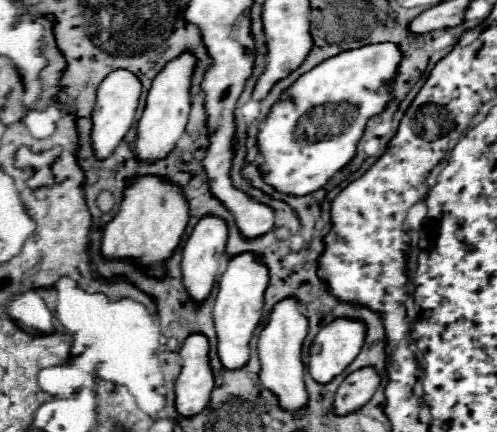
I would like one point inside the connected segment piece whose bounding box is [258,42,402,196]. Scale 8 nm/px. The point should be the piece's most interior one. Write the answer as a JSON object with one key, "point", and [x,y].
{"point":[304,143]}

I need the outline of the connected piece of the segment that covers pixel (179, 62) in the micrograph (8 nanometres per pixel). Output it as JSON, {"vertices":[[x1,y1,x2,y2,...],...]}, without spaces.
{"vertices":[[186,50,174,60,166,62,162,72,152,80,152,88,146,98,146,110,138,122,138,138,136,138,136,156,142,160,158,160,164,158,172,148,176,146,178,138,184,132,188,114,190,114,190,86,194,78,194,68,198,64,198,58,194,52]]}

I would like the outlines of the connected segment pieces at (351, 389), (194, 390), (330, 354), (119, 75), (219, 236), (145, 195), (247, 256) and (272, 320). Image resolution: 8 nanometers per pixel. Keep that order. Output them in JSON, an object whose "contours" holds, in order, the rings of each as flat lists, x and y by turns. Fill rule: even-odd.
{"contours":[[[364,366,348,374,336,392,336,400,334,400,336,414,358,412,372,398,378,384,380,384,380,376,372,366]],[[200,332,190,334,180,346,182,372,176,380,176,410,184,416,202,412,208,406,214,388,214,372,208,354,208,338]],[[334,318,316,334,310,348,308,370,316,382,330,382,360,352,366,340,364,320]],[[124,68,110,72,102,80,102,84,98,88,98,96,96,96,96,108,92,114,92,144,94,144,98,158,108,158,114,152,114,148,122,142,126,132,130,130,130,126,134,122,140,92,142,92,140,78]],[[206,214,198,220,198,224,194,226,192,234,188,236,184,248,182,248,182,274,184,274,184,286,188,288,192,300,196,302,202,302,210,290,212,290,212,284,216,282,218,278,218,266,220,266,220,254,224,252,226,248,226,240,228,240,228,226,226,226,226,220,218,218,218,216,212,216,212,214]],[[134,176,124,188,122,204,116,216,104,226,102,254,106,258,132,258,140,266,148,266,152,276,164,272,160,264,172,256,188,224,188,200,182,188,164,176]],[[258,252,236,254,228,270,218,282,218,296,214,306,214,324,218,332,218,356,226,368,242,368,248,360,248,342,262,320,264,290,268,286,268,268]],[[286,296,276,302,268,314,268,322,258,338,258,354,262,362,262,386,272,390,282,408,296,410,302,408,308,400,304,388,304,364,302,364,302,342,308,332,308,318,302,314,300,300,296,296]]]}

